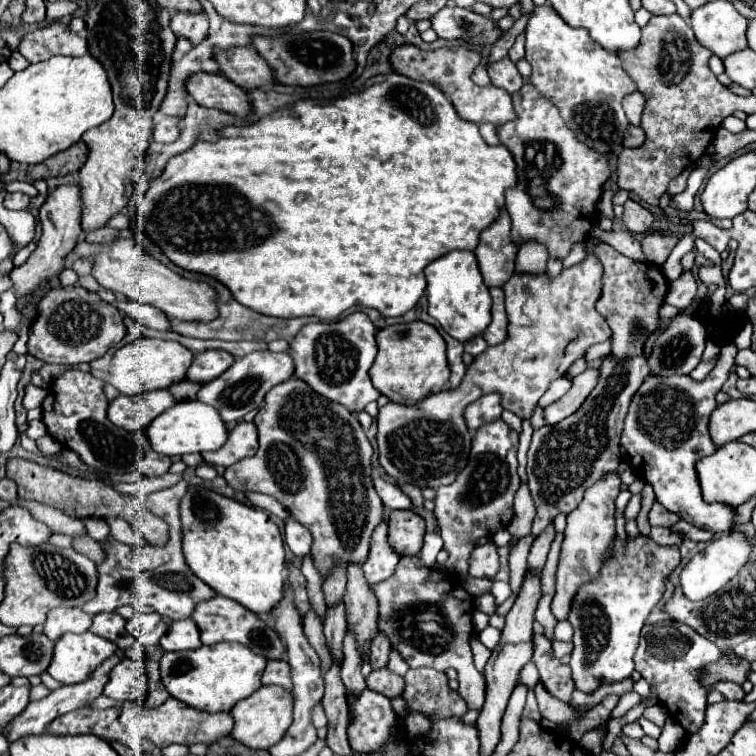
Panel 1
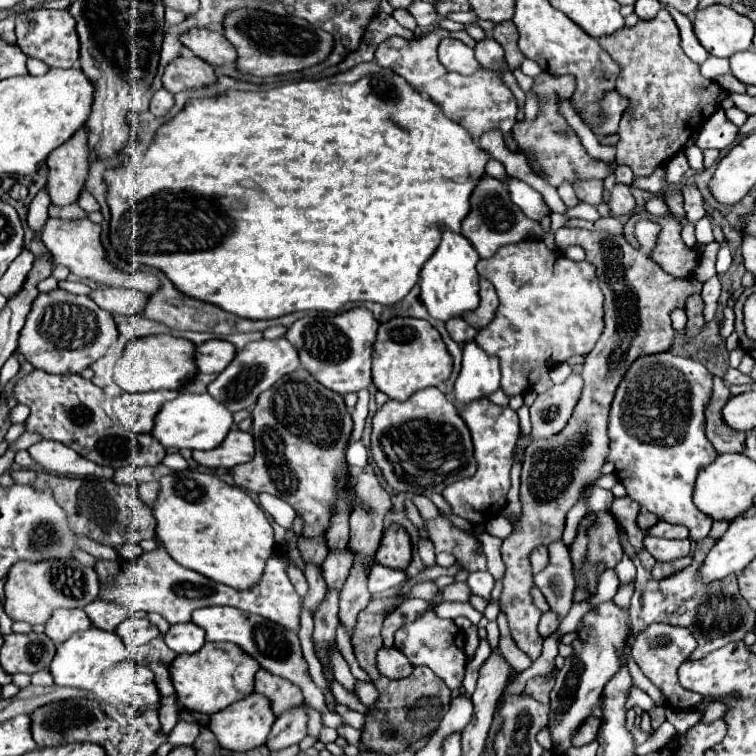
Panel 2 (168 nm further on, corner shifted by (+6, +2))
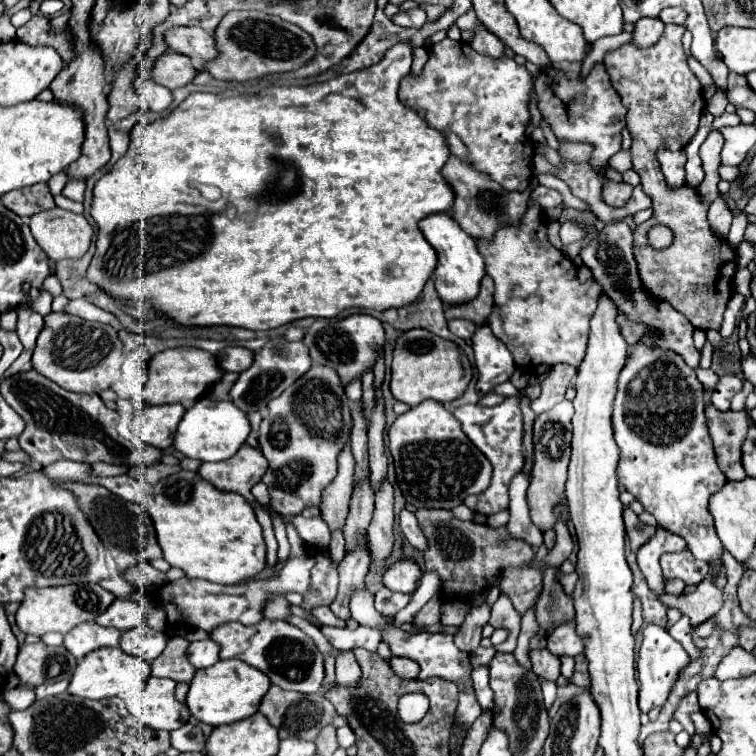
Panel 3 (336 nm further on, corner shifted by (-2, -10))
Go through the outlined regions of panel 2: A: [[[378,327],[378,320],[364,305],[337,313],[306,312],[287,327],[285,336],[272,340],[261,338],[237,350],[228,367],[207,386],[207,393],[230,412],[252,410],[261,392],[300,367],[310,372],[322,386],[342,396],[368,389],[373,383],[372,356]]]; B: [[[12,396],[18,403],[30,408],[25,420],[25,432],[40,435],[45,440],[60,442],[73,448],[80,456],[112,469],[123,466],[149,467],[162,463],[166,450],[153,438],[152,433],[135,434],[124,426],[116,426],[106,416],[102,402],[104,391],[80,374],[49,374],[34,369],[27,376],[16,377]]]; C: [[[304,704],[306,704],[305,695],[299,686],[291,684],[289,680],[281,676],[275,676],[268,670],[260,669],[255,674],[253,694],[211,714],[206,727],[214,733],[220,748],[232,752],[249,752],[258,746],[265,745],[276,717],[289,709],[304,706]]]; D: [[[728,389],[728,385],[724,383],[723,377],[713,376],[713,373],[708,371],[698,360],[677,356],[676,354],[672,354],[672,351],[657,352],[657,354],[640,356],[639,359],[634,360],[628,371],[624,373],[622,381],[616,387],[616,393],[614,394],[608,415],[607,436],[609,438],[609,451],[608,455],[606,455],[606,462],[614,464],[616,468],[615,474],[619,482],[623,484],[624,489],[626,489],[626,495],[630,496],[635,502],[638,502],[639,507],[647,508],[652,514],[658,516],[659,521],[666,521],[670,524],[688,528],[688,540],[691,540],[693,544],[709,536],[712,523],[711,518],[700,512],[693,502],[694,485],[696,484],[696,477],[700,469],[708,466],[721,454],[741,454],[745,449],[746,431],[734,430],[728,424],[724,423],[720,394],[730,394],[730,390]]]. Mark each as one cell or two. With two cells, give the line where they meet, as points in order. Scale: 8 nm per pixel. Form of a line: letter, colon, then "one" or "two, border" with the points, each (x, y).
A: two, border (284, 337), (296, 348), (299, 362), (302, 366)
B: one
C: two, border (254, 692), (263, 695), (268, 700), (271, 711), (276, 716)
D: two, border (713, 376), (711, 393), (704, 408), (705, 432), (708, 442), (719, 454)

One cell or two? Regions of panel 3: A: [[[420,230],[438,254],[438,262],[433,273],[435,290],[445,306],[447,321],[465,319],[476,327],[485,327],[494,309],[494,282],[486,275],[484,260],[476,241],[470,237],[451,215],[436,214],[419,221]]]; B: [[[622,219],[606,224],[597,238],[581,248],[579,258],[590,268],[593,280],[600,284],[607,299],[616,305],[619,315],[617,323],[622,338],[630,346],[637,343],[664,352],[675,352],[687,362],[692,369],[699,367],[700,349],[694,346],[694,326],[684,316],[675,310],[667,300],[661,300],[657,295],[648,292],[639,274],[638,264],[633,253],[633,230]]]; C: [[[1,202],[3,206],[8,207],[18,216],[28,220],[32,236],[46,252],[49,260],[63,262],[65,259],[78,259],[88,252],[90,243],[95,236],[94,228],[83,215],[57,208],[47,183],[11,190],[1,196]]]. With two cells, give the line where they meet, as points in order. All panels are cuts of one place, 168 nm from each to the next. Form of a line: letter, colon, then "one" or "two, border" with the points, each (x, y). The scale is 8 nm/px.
A: two, border (487, 275), (479, 283), (479, 293), (473, 299), (460, 303), (457, 306), (445, 307)
B: two, border (619, 315), (622, 314), (629, 321), (644, 324), (654, 332), (646, 332), (639, 342)
C: two, border (56, 207), (38, 211), (27, 219)

